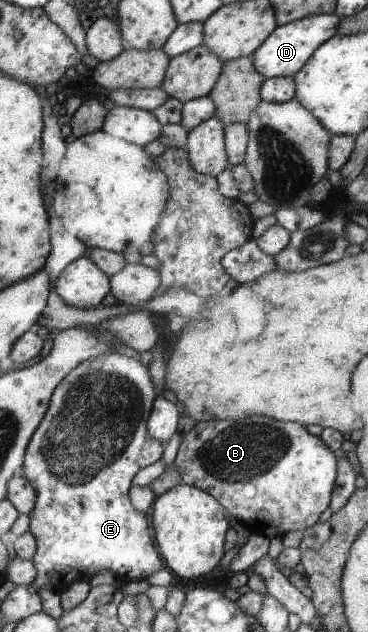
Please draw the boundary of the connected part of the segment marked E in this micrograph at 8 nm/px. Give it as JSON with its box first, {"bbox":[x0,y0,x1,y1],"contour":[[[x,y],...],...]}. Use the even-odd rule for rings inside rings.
{"bbox":[23,352,166,593],"contour":[[[116,352],[103,354],[79,364],[54,391],[47,415],[44,417],[43,423],[40,424],[35,435],[32,437],[31,443],[28,445],[23,464],[25,475],[31,480],[37,492],[37,503],[30,514],[31,531],[37,538],[38,543],[37,553],[33,558],[38,571],[34,584],[37,589],[42,588],[42,586],[50,586],[49,588],[60,593],[66,590],[73,582],[80,580],[89,582],[94,574],[104,572],[104,570],[110,570],[119,581],[140,580],[140,578],[147,579],[154,572],[158,572],[164,566],[164,563],[166,563],[161,556],[157,542],[154,542],[154,538],[150,534],[148,516],[146,516],[146,513],[137,511],[130,497],[131,486],[133,485],[135,476],[143,468],[162,459],[163,452],[165,451],[166,444],[153,437],[149,431],[149,418],[152,414],[157,394],[158,390],[154,387],[148,366],[142,364],[138,357],[128,357]]]}

